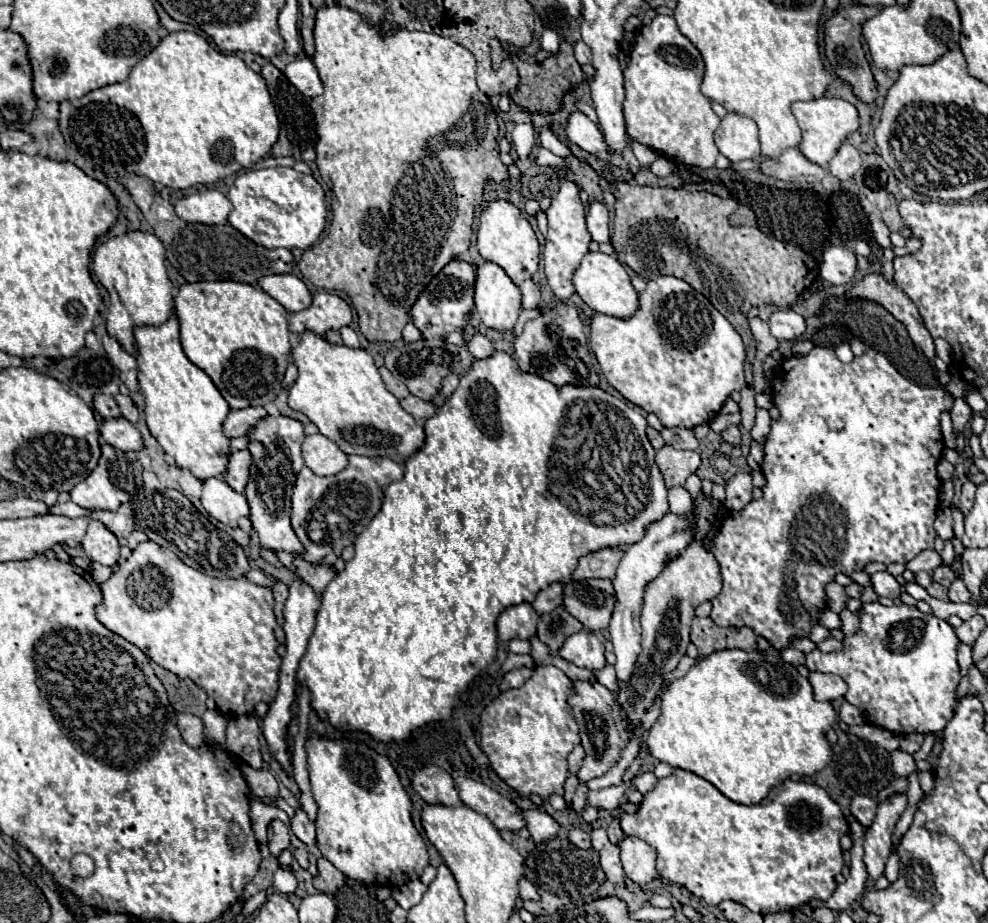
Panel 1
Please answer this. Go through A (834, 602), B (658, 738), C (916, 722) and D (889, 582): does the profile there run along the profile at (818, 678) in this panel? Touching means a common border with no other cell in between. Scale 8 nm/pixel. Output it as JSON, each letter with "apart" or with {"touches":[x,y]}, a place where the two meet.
{"A":"apart","B":{"touches":[814,693]},"C":{"touches":[837,675]},"D":"apart"}

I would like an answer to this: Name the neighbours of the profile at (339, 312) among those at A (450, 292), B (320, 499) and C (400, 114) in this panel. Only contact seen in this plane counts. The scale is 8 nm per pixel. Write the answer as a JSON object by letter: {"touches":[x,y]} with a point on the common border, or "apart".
{"A":"apart","B":"apart","C":{"touches":[351,305]}}

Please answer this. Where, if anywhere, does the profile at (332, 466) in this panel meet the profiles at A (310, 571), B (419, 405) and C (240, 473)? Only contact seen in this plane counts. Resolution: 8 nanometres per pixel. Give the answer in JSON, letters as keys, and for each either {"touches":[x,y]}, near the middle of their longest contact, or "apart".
{"A":"apart","B":"apart","C":"apart"}

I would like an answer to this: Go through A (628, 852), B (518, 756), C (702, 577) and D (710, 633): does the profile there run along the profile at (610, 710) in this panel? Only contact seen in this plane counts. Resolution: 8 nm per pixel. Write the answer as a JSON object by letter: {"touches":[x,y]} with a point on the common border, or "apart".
{"A":"apart","B":{"touches":[573,712]},"C":{"touches":[616,703]},"D":"apart"}

